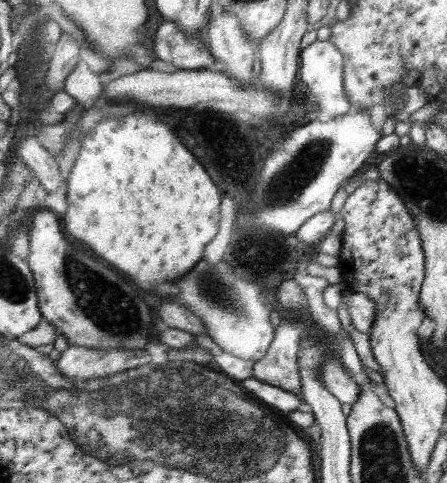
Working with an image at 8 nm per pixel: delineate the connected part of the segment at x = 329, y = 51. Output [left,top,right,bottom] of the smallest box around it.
[299,40,350,117]

